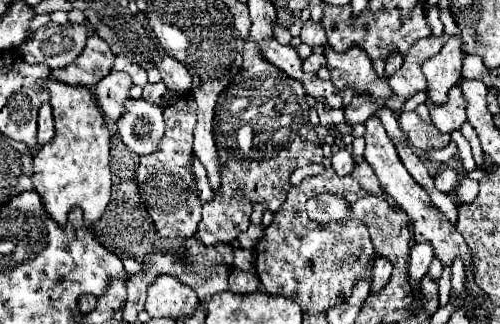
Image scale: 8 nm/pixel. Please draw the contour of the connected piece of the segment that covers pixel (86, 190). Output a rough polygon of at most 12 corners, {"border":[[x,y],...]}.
{"border":[[43,85],[55,137],[33,155],[33,185],[61,227],[91,227],[113,181],[109,129],[91,89]]}

